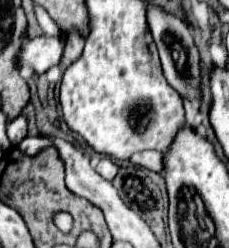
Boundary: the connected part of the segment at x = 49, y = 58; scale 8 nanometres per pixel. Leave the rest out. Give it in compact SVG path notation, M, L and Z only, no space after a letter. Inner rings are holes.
M40 36L40 38L26 40L26 44L22 46L22 52L20 52L18 66L20 68L32 66L36 70L36 74L44 74L52 66L60 64L64 46L66 46L66 40L62 36L56 36L56 38Z

